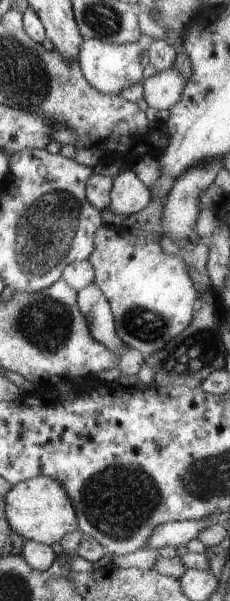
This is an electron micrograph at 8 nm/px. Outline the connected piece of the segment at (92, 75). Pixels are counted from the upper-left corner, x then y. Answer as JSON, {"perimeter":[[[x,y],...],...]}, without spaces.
{"perimeter":[[[83,38],[77,56],[83,77],[98,91],[104,94],[121,95],[121,90],[144,83],[145,60],[136,43],[117,45],[98,39]]]}

